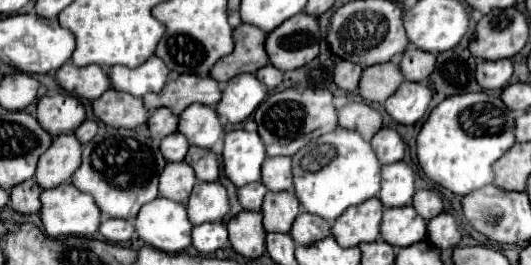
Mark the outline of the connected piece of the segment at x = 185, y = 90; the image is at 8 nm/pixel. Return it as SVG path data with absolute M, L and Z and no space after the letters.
M181 74L175 80L169 80L159 94L145 94L143 104L147 106L149 112L153 112L159 106L165 106L173 114L181 114L193 102L215 106L219 98L221 98L221 86L213 78Z

